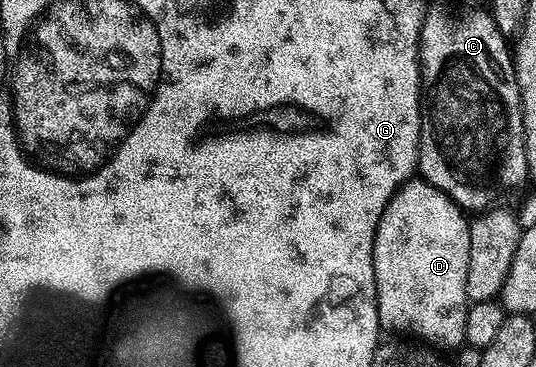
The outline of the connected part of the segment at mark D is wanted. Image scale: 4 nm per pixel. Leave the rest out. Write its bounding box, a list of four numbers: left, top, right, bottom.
[372,178,470,350]

